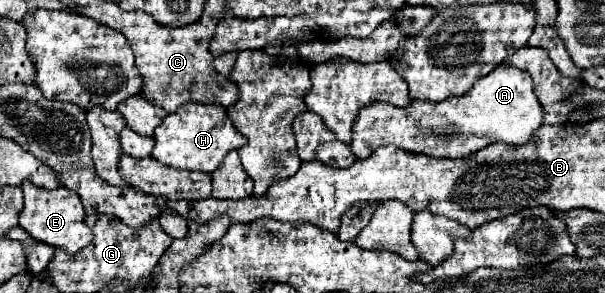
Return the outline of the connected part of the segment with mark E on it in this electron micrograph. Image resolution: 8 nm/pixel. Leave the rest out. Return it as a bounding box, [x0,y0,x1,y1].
[19,181,93,253]

